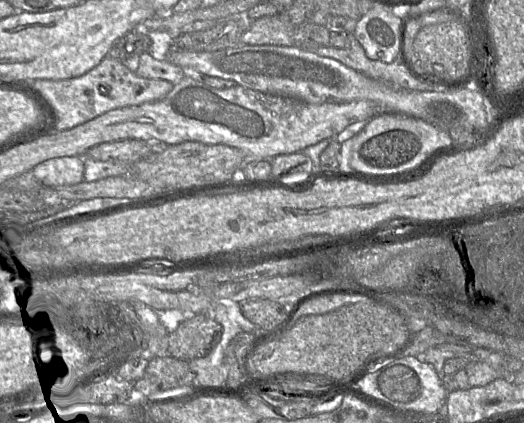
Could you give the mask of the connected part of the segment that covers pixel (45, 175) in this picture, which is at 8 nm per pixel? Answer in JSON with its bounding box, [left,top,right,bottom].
[32,156,84,188]

